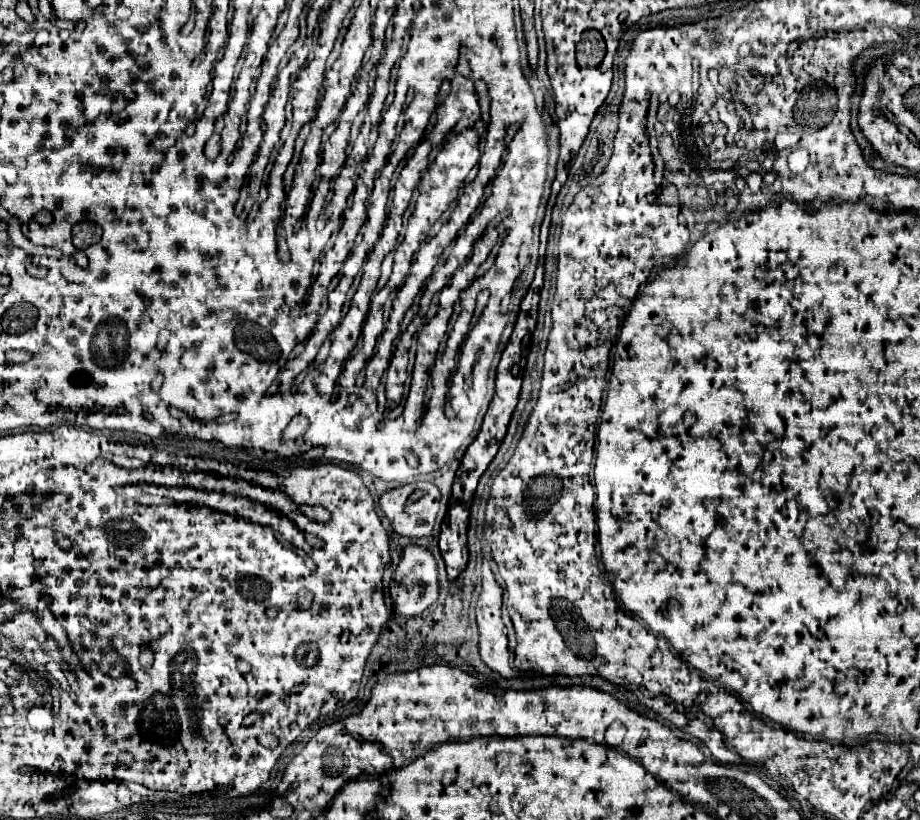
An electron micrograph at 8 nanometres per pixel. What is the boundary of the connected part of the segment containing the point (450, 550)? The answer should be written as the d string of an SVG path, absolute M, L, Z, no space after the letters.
M445 525L438 540L449 580L455 580L466 568L469 560L467 532L458 532L458 537L452 537L452 533L454 532L450 527Z

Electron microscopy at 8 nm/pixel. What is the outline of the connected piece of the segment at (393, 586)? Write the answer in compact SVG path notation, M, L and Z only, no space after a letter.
M408 544L402 550L394 578L390 582L390 596L396 604L396 610L402 616L418 616L438 600L438 570L436 570L436 560L428 548L418 544Z

